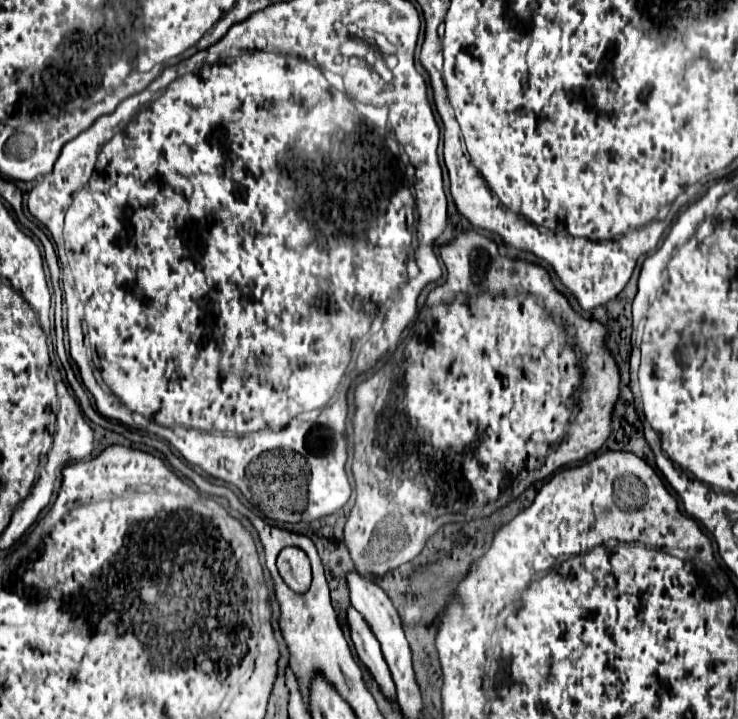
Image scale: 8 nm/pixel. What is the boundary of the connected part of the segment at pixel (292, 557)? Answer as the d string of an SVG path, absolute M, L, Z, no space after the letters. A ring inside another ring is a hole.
M285 547L277 559L283 581L297 593L305 593L311 585L311 565L305 551L297 547Z

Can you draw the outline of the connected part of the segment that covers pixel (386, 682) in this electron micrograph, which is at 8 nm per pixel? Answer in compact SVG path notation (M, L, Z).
M349 607L349 611L347 611L347 619L349 619L349 627L351 627L351 639L355 643L355 651L357 651L359 659L371 671L373 679L377 681L377 685L379 685L381 693L387 697L387 701L395 703L397 701L395 685L393 685L389 667L381 655L381 647L379 647L375 635L371 633L365 619L353 607Z

